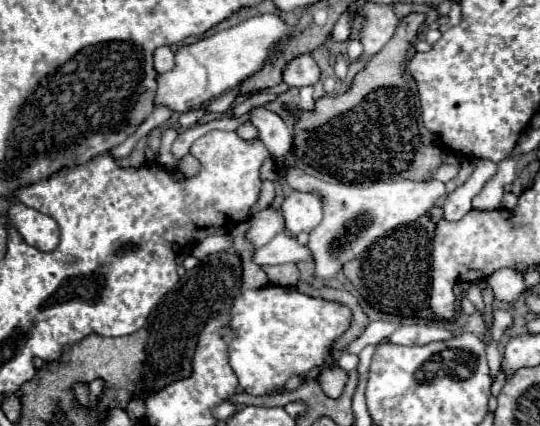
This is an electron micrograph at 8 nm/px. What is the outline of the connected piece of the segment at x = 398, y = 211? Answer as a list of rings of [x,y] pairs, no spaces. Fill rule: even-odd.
[[[293,169],[285,173],[287,183],[297,191],[309,191],[317,195],[323,203],[323,221],[309,233],[307,247],[315,255],[315,275],[319,279],[335,277],[343,263],[363,253],[377,237],[395,229],[397,225],[407,225],[427,213],[445,195],[445,185],[437,179],[427,181],[391,181],[391,183],[325,183],[305,171]]]

